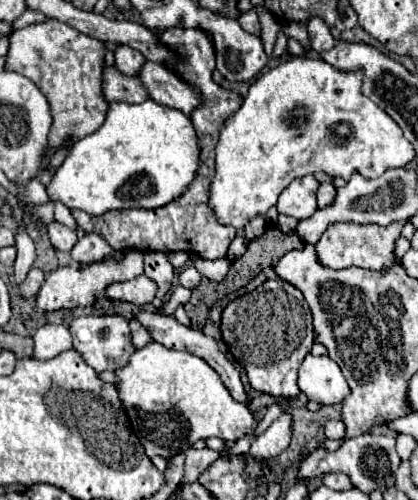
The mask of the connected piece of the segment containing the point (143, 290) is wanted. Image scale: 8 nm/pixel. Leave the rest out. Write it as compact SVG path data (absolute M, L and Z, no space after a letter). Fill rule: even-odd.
M139 275L131 281L123 281L123 283L113 283L105 289L105 295L113 301L129 301L137 307L151 303L153 297L157 293L157 283L153 279L149 279L147 275Z

